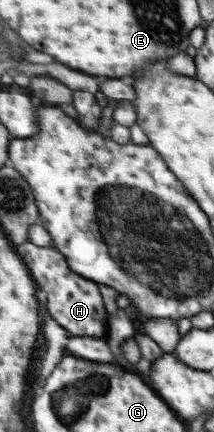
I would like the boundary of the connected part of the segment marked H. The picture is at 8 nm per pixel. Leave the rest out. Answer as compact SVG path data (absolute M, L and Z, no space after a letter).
M30 241L28 245L20 245L20 253L24 253L24 261L28 261L28 269L36 273L36 281L40 281L40 289L46 291L48 311L58 323L72 335L104 337L108 323L106 323L106 309L102 303L103 294L102 291L98 291L99 285L94 285L94 281L84 279L72 270L67 258L64 258L63 253L54 247L34 245Z

